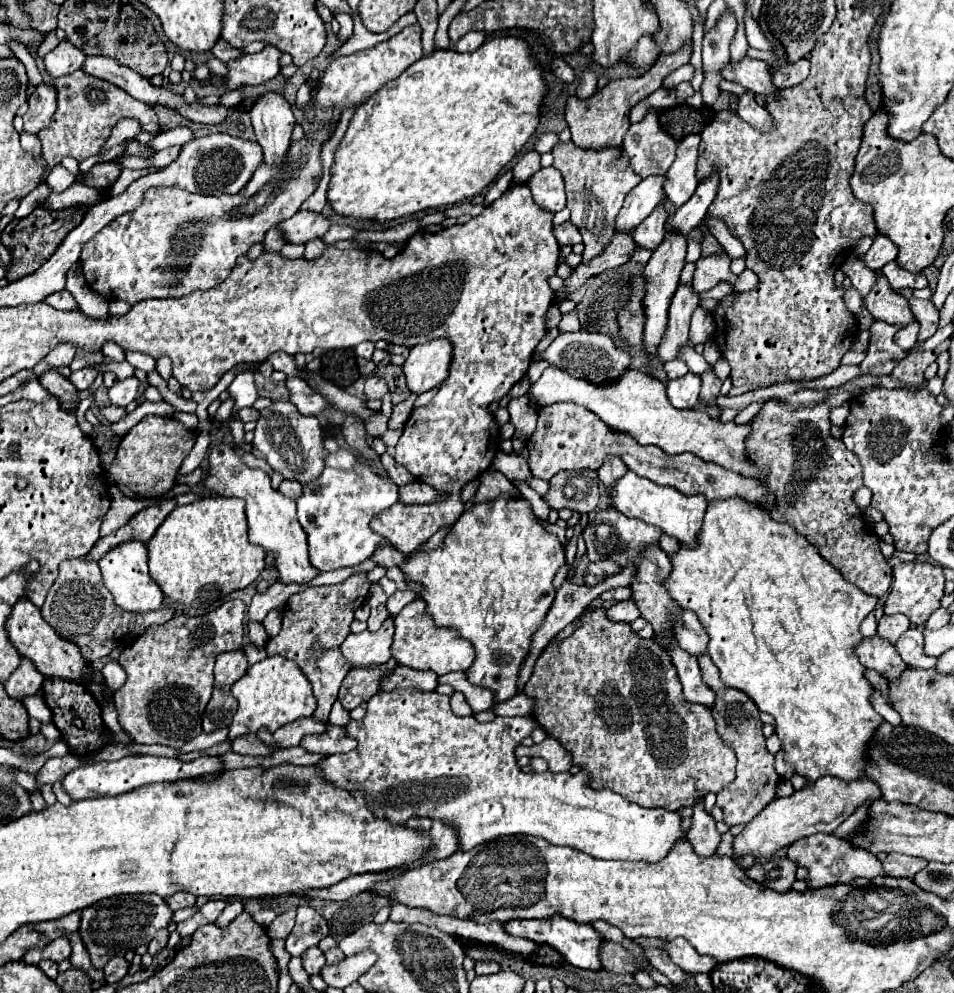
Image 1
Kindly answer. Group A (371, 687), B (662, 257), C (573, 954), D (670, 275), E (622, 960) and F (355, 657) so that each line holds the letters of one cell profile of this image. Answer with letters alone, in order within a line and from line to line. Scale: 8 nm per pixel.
A
B D
C
E
F

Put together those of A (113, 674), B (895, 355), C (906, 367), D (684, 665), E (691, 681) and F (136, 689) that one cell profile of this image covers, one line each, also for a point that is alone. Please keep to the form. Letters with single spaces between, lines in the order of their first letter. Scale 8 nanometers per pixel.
A
B
C
D E
F

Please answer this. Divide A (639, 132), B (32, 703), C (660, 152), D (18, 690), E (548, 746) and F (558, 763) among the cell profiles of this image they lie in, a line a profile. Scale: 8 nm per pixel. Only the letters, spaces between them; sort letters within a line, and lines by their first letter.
A C
B
D
E F

